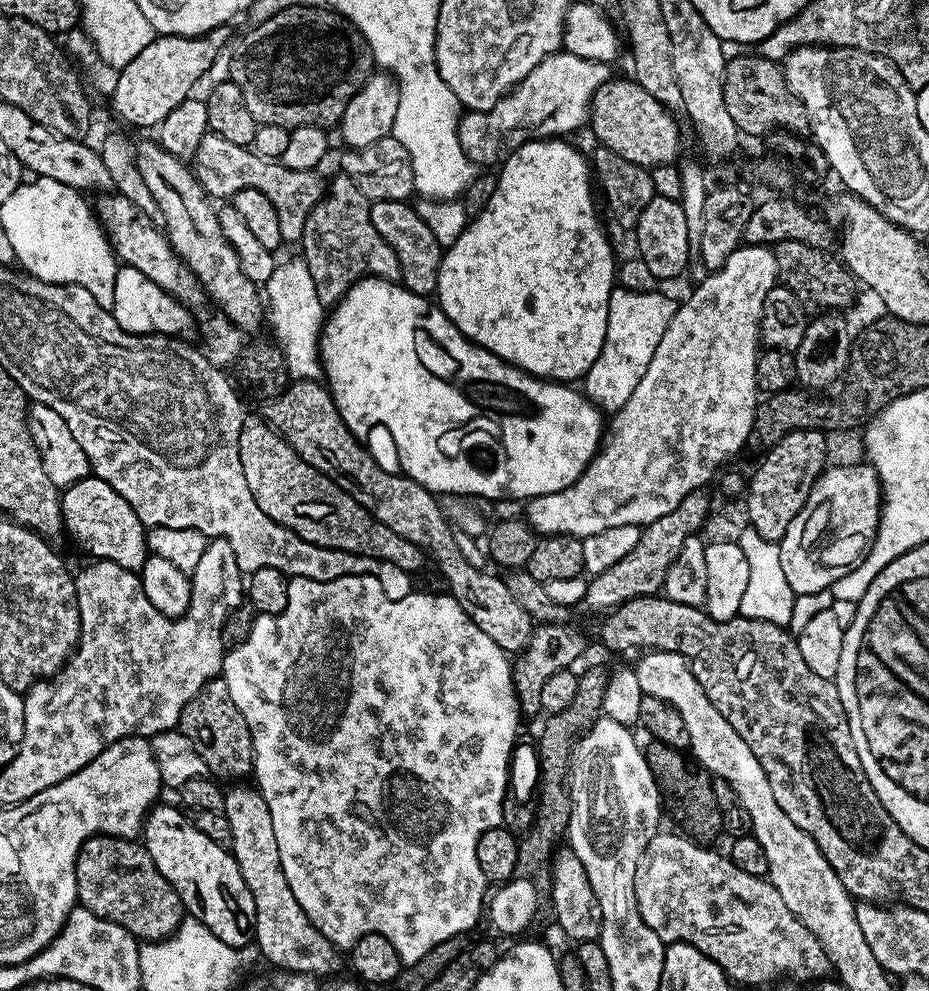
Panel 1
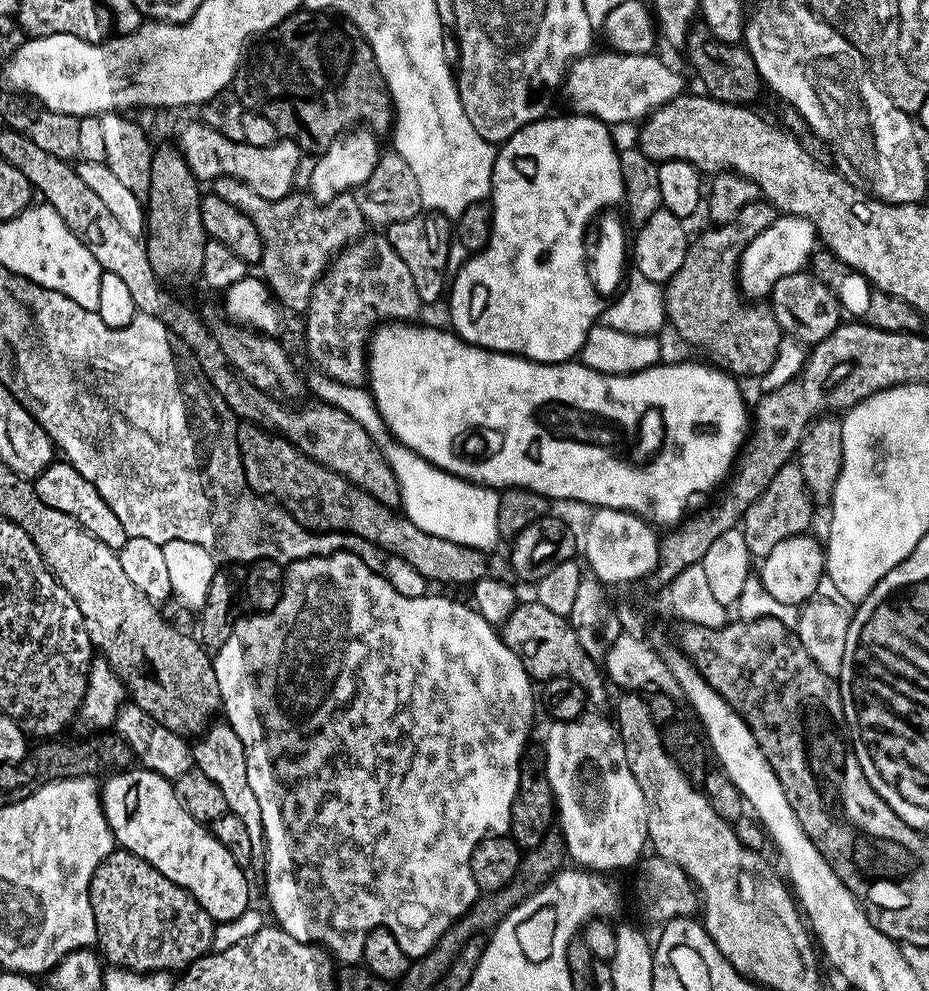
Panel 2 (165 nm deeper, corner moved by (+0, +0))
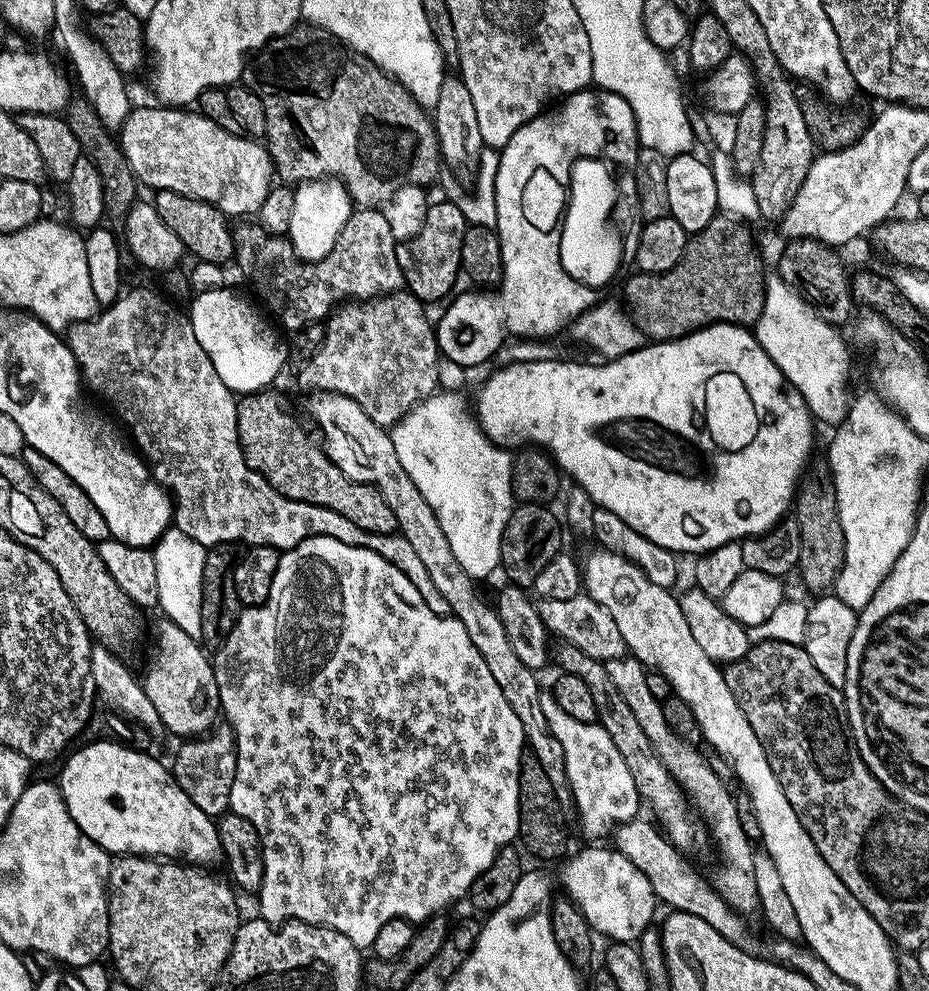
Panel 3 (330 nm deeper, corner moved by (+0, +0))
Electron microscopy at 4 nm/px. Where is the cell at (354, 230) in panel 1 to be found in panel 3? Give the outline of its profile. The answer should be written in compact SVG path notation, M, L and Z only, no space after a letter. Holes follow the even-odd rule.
M407 290L389 292L387 296L374 296L371 300L344 302L327 317L324 324L324 341L313 356L303 362L300 384L309 393L333 392L354 398L378 426L391 429L420 401L437 391L442 357L436 344L436 329L424 313L425 305Z

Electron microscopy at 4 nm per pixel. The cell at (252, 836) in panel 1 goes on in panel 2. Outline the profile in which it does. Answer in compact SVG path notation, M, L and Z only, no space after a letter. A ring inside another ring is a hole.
M213 722L195 737L191 749L194 767L206 774L206 778L210 778L210 782L214 782L218 790L222 790L228 803L228 811L242 818L246 830L250 830L253 842L259 841L264 834L262 810L258 810L258 798L254 798L254 790L250 790L250 784L246 782L246 752L242 746L242 738L234 734L227 722Z

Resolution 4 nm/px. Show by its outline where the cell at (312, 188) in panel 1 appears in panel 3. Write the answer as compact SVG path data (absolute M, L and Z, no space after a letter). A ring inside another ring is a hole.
M360 208L353 211L351 218L342 226L342 234L338 234L338 242L326 254L326 258L315 262L305 262L297 256L292 244L283 235L267 236L256 224L244 222L234 232L236 242L235 259L240 259L240 272L252 283L254 291L260 295L259 303L269 308L286 327L299 330L308 324L323 321L332 315L341 302L371 300L374 296L387 296L389 292L398 292L404 288L402 270L398 266L396 246L398 241L390 234L390 222L386 222L380 208Z

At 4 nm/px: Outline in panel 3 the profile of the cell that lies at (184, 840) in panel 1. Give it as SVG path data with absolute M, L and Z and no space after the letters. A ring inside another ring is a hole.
M103 738L93 739L93 744L88 744L85 748L80 748L68 761L64 764L64 769L60 772L60 780L58 779L58 787L62 798L66 802L66 810L70 814L70 818L74 818L74 822L84 835L94 841L94 843L103 848L109 854L131 854L134 856L147 856L149 858L167 858L172 862L183 862L193 866L212 866L215 860L221 859L220 839L218 838L218 830L216 829L216 820L205 814L202 810L198 810L198 806L194 806L194 802L190 802L190 798L186 798L186 790L182 790L182 786L178 786L178 782L172 777L171 771L167 767L164 768L158 761L148 752L139 752L128 747L127 744L117 744L114 740L105 740Z

